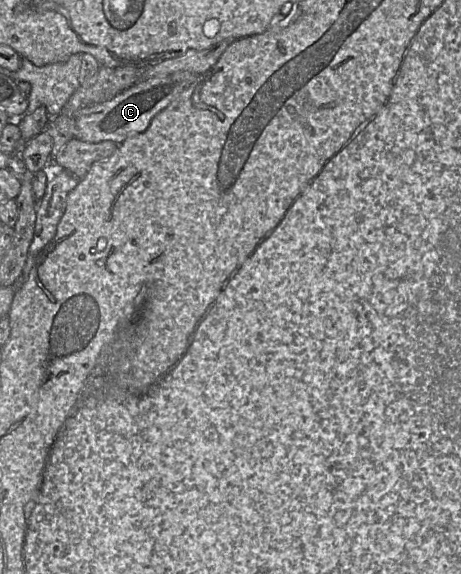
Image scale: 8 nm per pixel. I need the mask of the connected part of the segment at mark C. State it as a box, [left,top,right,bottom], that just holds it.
[72,71,198,144]

